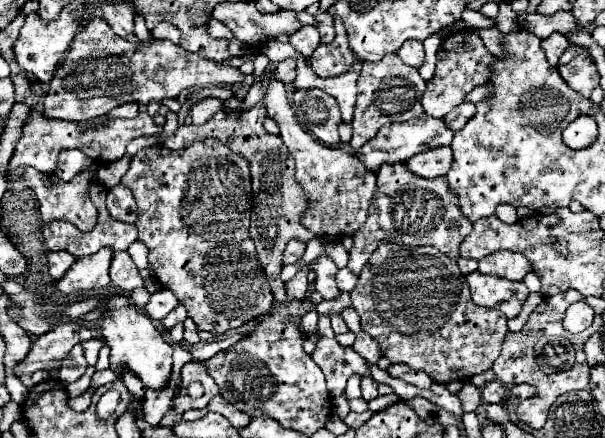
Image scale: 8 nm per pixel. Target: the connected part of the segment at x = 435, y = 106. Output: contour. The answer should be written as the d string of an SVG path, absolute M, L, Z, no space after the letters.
M462 29L462 31L456 31L456 35L448 35L448 39L444 39L442 47L440 47L440 53L438 53L440 61L436 63L436 75L432 79L432 83L428 83L426 87L426 93L424 93L424 99L422 99L422 105L424 105L424 111L430 115L430 117L446 117L460 101L464 101L464 97L478 85L484 85L488 81L488 75L490 75L490 67L492 63L496 61L494 55L490 55L490 51L486 51L482 39L468 31L468 29Z

